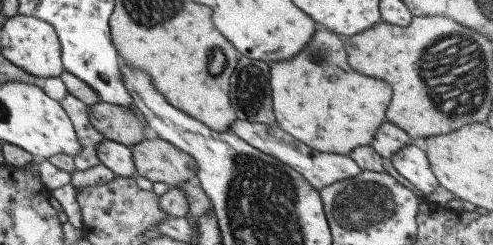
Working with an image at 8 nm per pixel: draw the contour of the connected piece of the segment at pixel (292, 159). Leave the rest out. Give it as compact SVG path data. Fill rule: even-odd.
M236 119L230 125L229 130L231 134L242 139L247 145L254 147L254 149L258 149L258 151L262 151L262 153L266 153L266 155L270 155L270 157L274 157L278 162L294 169L294 172L298 173L304 180L308 181L310 187L314 187L314 189L319 190L331 183L350 177L356 177L362 171L347 155L322 153L320 150L306 147L304 143L296 141L294 137L290 137L288 133L284 133L284 131L278 129L278 127L270 127L262 123Z

